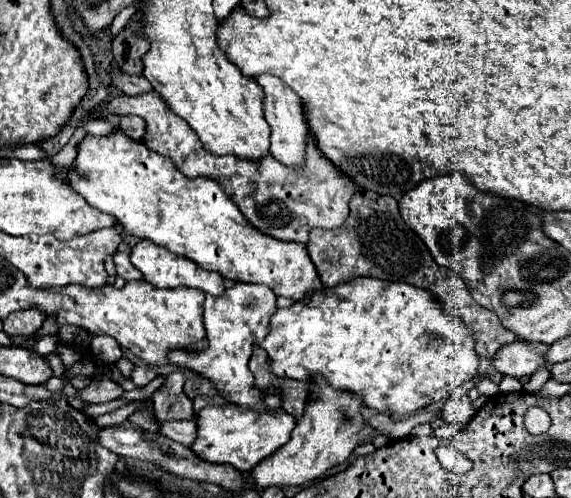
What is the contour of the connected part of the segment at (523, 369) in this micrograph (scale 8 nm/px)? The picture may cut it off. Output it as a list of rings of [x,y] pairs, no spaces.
[[[515,341],[507,347],[501,347],[501,351],[493,359],[493,367],[511,377],[531,377],[539,365],[543,365],[543,355],[547,353],[545,343],[527,343],[527,341]]]

